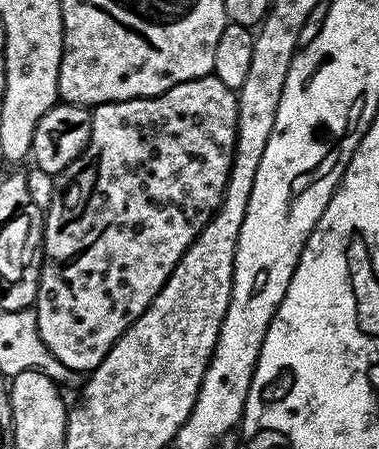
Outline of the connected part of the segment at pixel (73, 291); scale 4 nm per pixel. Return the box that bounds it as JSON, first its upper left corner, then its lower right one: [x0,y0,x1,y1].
[33,73,238,373]

